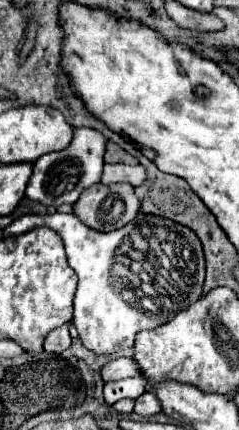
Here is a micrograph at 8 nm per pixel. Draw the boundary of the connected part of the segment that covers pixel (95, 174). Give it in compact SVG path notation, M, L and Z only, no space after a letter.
M77 127L75 137L69 147L65 147L63 151L47 153L33 163L33 175L27 185L25 195L33 201L41 201L47 207L75 203L79 199L81 191L85 191L87 187L101 181L105 145L107 145L107 139L103 133L99 133L95 129L87 129L87 127Z

